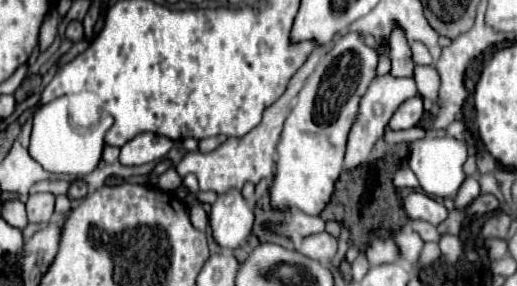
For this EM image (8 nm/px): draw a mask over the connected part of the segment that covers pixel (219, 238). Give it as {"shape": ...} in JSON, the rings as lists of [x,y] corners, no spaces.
{"shape":[[[231,189],[223,193],[211,207],[209,213],[211,235],[221,249],[237,249],[245,243],[253,227],[253,209],[243,199],[241,191]]]}

